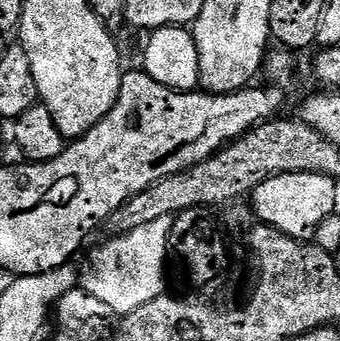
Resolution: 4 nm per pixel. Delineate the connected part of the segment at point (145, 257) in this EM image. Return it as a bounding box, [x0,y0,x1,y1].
[81,217,172,314]

